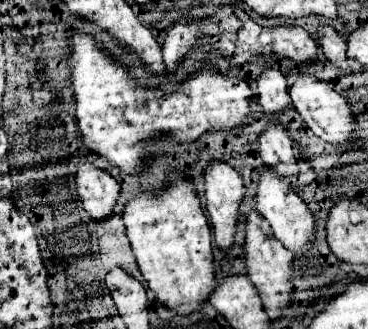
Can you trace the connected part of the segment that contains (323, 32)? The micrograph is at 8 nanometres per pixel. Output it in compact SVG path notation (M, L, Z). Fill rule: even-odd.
M319 25L317 27L317 41L323 47L323 53L327 59L331 59L333 63L337 63L339 69L343 71L351 71L349 67L349 57L345 57L347 53L347 43L345 43L345 35L341 35L339 31L335 31L331 25Z

